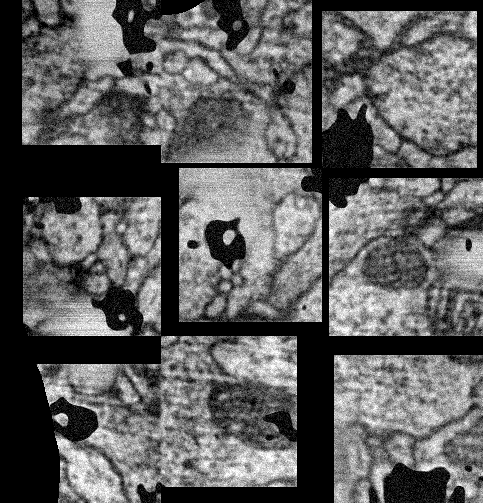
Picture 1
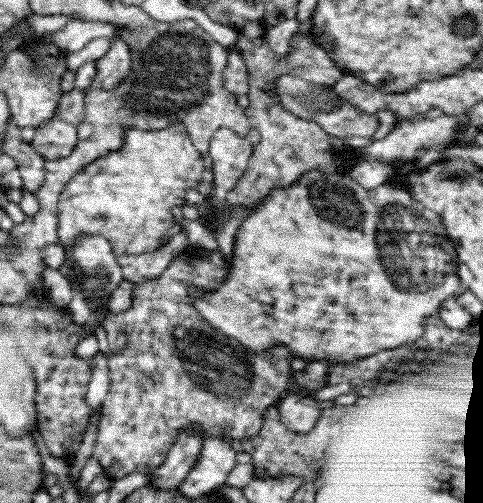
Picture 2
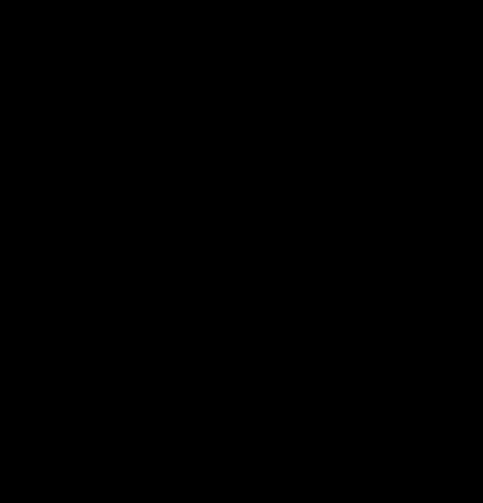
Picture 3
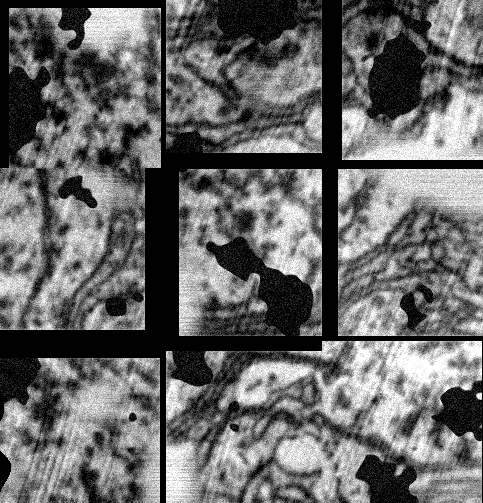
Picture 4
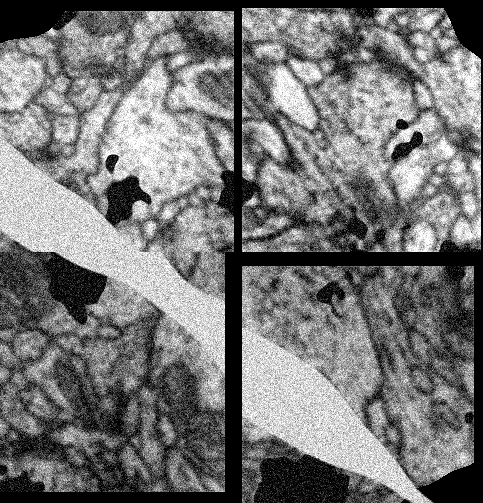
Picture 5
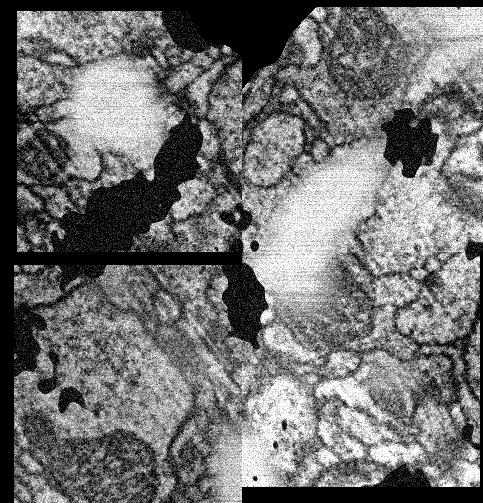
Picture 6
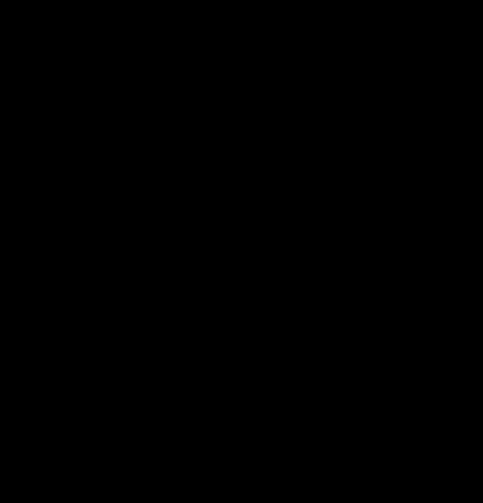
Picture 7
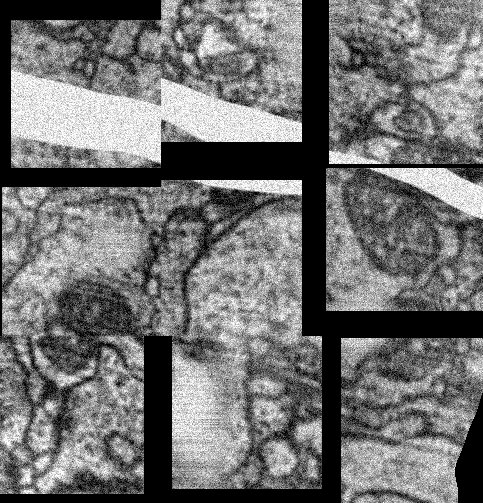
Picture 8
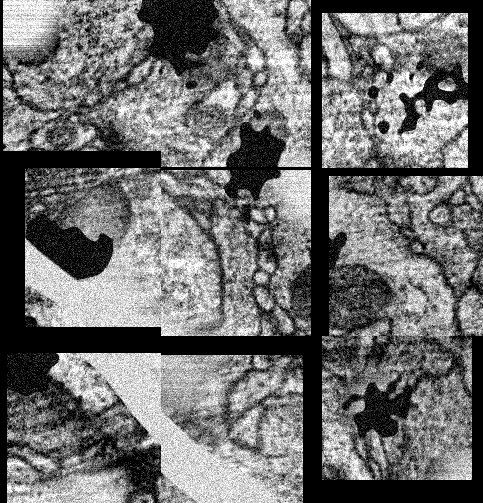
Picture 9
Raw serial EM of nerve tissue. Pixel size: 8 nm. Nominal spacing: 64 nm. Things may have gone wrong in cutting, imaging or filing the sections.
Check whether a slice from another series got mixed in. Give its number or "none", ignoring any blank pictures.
4

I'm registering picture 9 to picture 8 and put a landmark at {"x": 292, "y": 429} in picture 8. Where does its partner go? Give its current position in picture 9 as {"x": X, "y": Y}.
{"x": 121, "y": 483}

